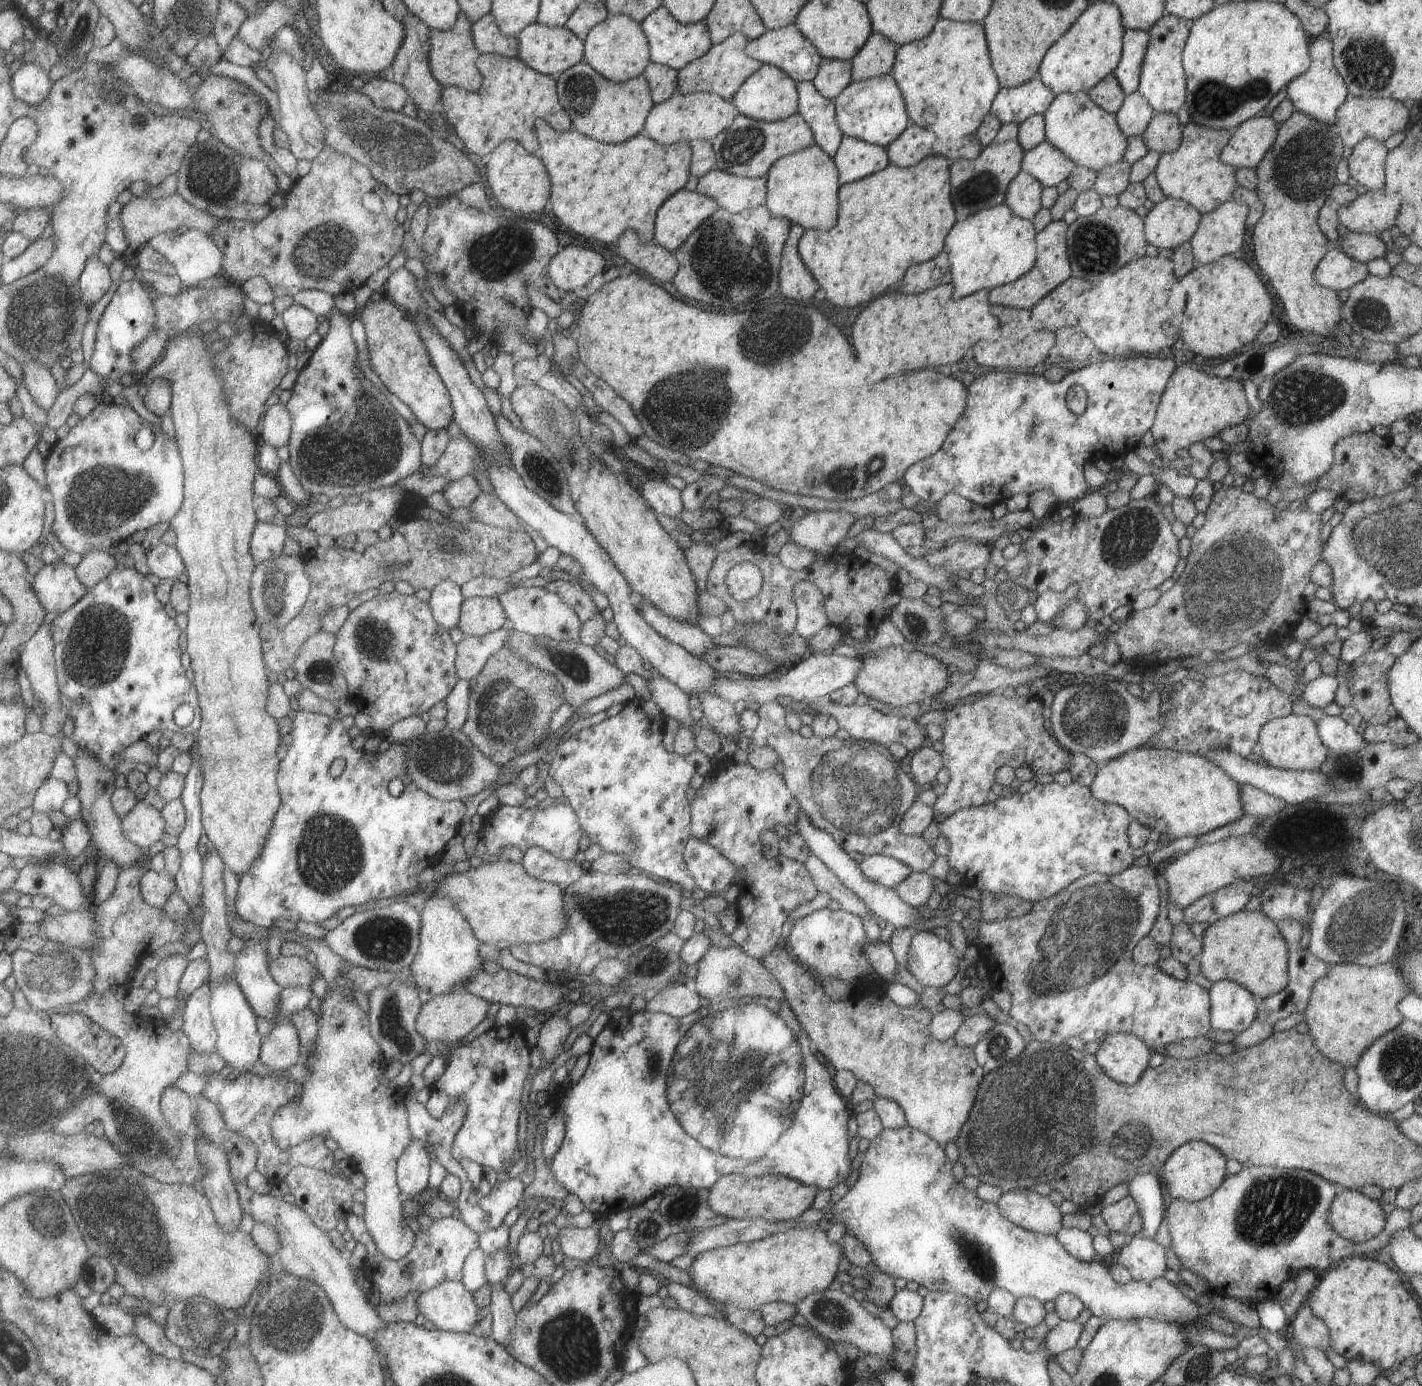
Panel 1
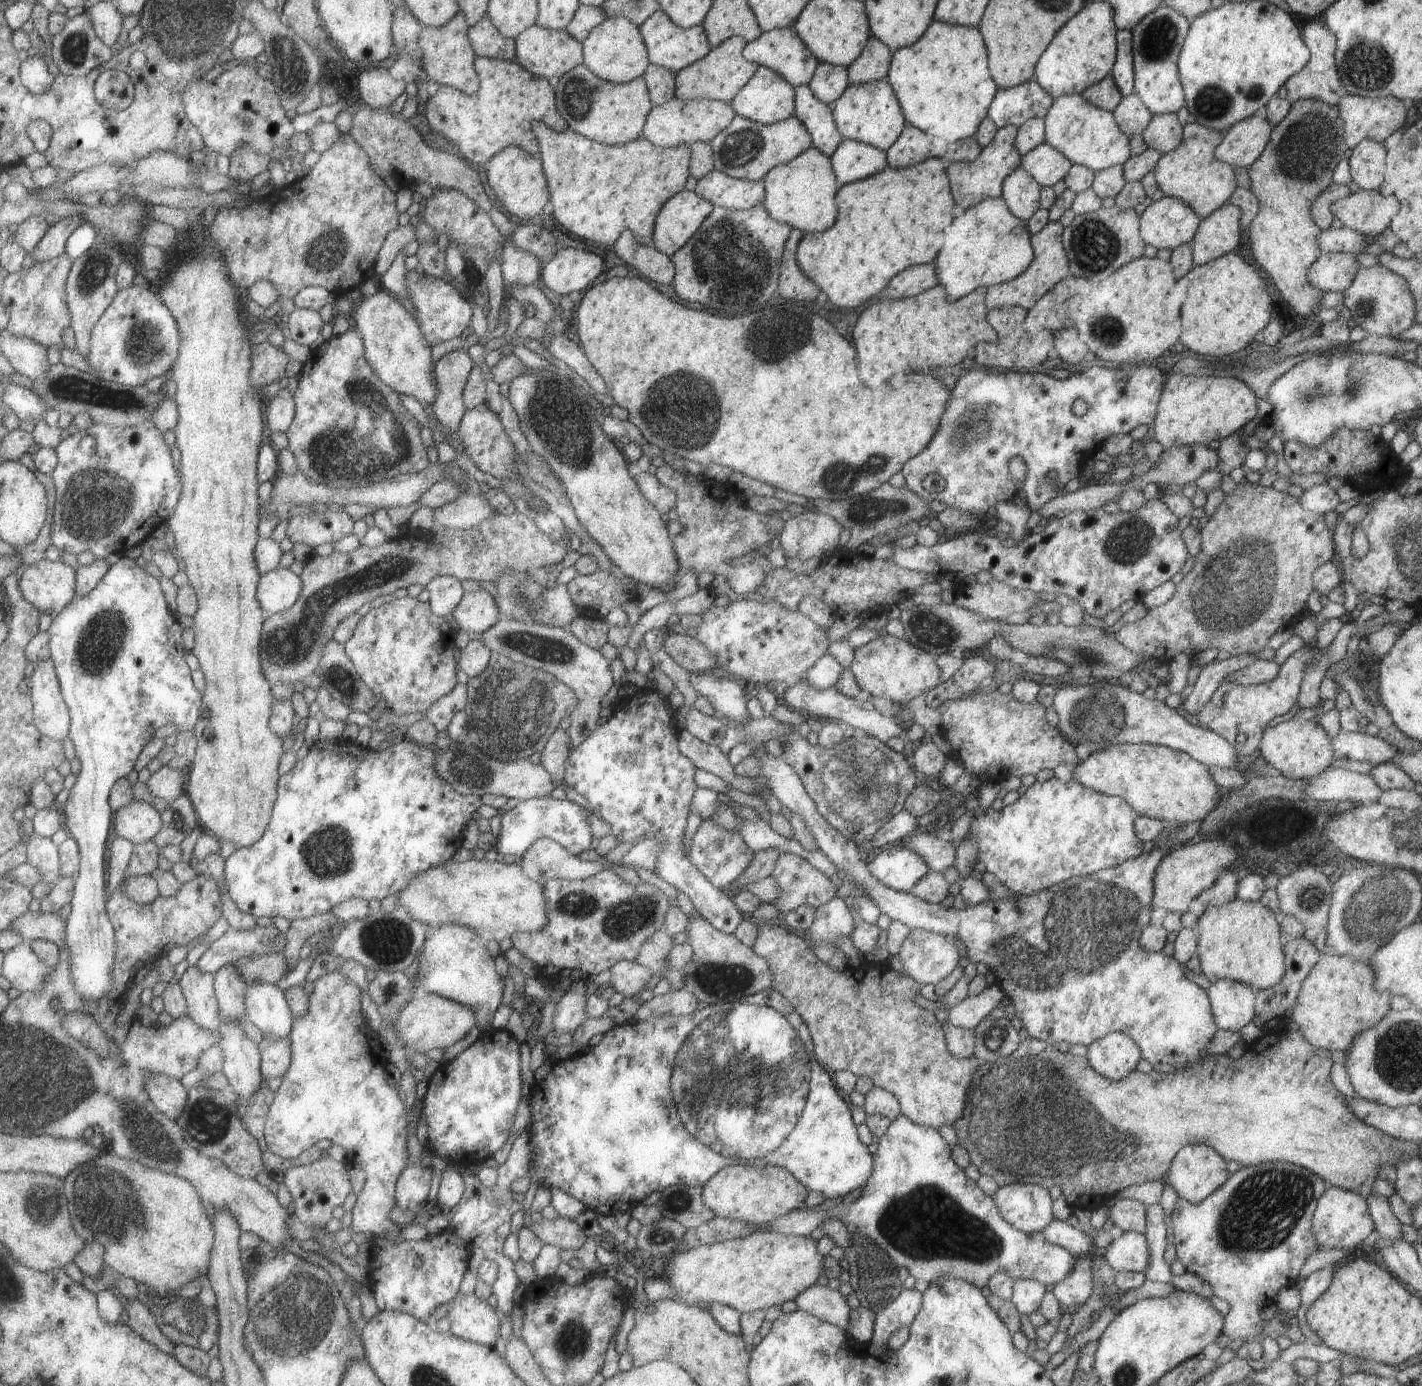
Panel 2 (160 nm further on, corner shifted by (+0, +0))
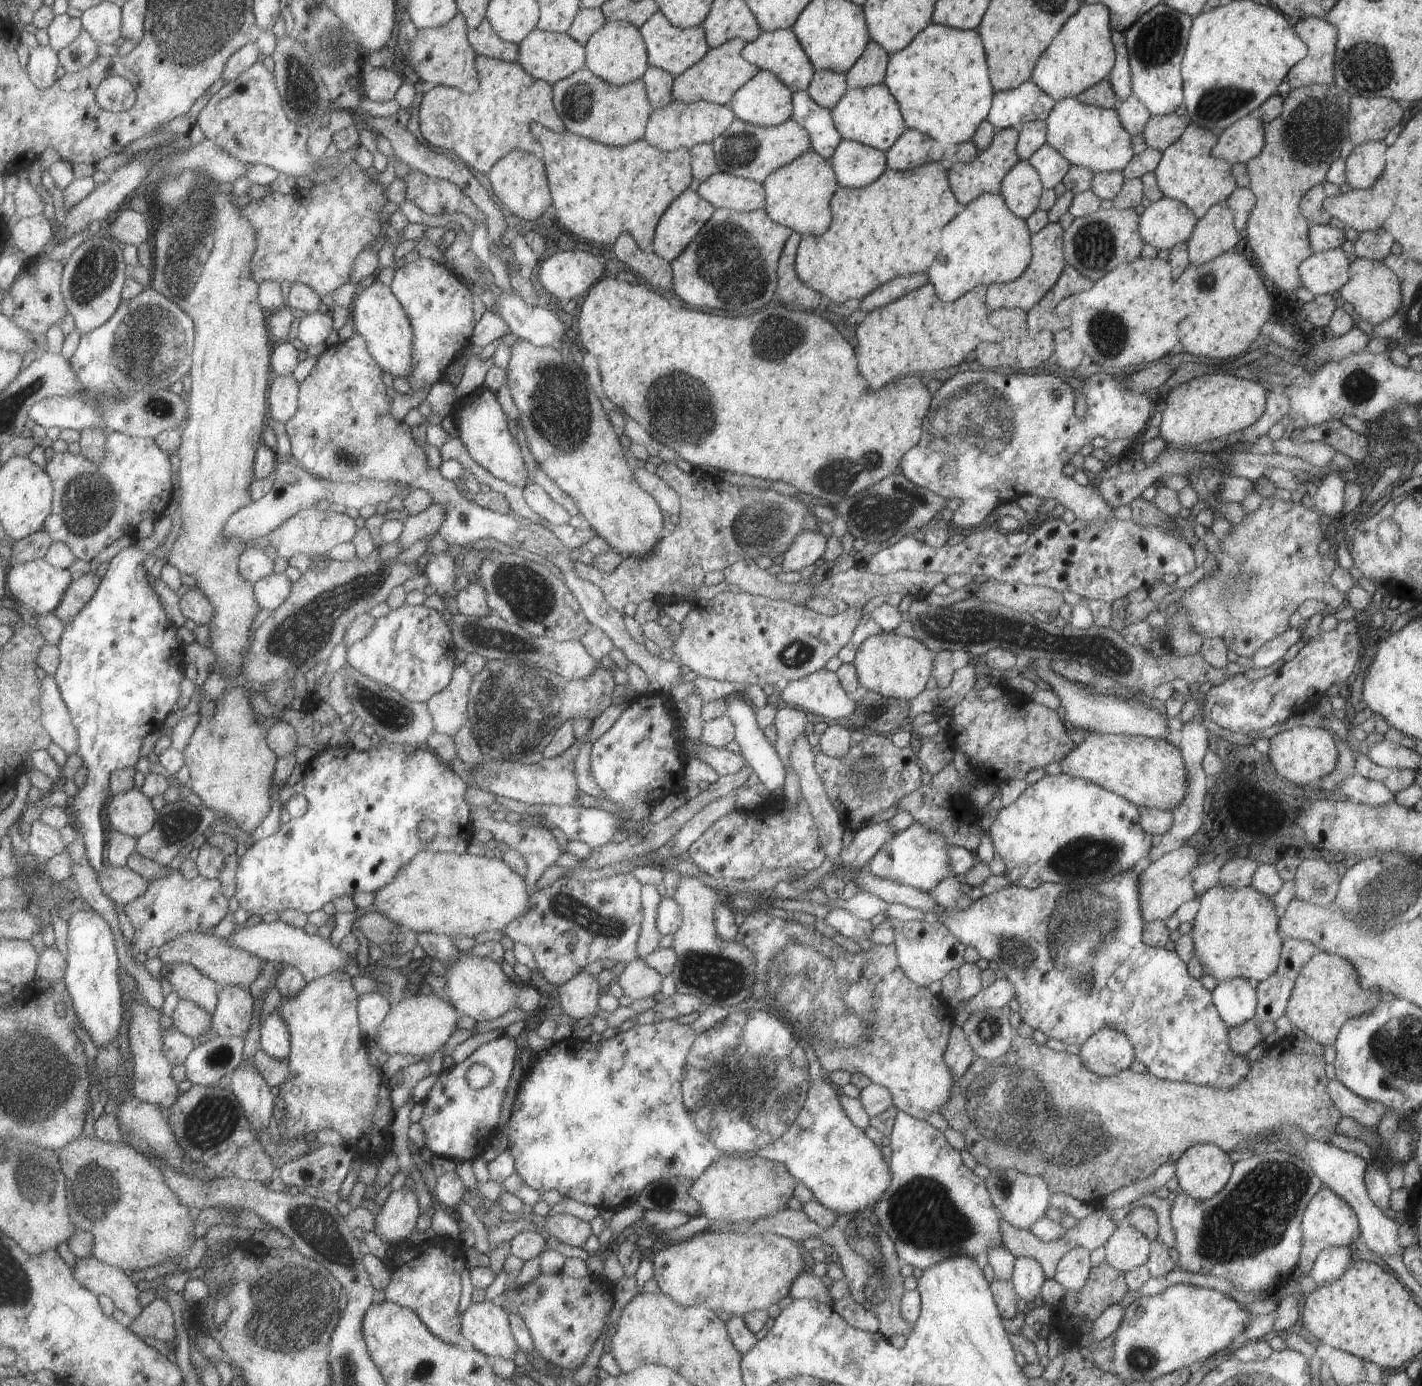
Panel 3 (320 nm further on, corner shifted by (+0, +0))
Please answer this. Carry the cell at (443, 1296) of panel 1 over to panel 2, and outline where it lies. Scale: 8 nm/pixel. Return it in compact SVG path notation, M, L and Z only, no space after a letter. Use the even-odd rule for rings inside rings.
M473 1293L457 1294L447 1305L445 1319L451 1335L494 1348L495 1338L499 1336L499 1314L495 1308Z

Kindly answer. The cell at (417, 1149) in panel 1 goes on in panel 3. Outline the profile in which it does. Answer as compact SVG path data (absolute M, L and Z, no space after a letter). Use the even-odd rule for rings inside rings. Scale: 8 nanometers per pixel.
M404 1186L387 1196L380 1207L376 1220L373 1220L373 1231L387 1246L414 1237L415 1224L419 1208L415 1200L414 1188L407 1190Z

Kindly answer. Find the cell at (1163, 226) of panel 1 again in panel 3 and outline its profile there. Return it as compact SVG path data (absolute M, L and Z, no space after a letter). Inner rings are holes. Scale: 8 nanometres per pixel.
M1162 197L1151 202L1139 217L1138 234L1143 243L1157 249L1171 249L1189 241L1196 224L1187 206L1174 199Z

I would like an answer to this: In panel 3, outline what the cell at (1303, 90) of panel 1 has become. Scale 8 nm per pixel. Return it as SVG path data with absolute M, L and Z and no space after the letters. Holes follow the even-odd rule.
M1316 17L1301 18L1292 28L1307 46L1307 55L1287 72L1291 90L1311 84L1331 86L1337 28Z

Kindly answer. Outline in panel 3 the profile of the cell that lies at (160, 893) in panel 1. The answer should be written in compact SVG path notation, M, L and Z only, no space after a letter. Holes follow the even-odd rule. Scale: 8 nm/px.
M108 865L98 874L98 882L108 898L126 906L146 894L149 881L135 870Z

